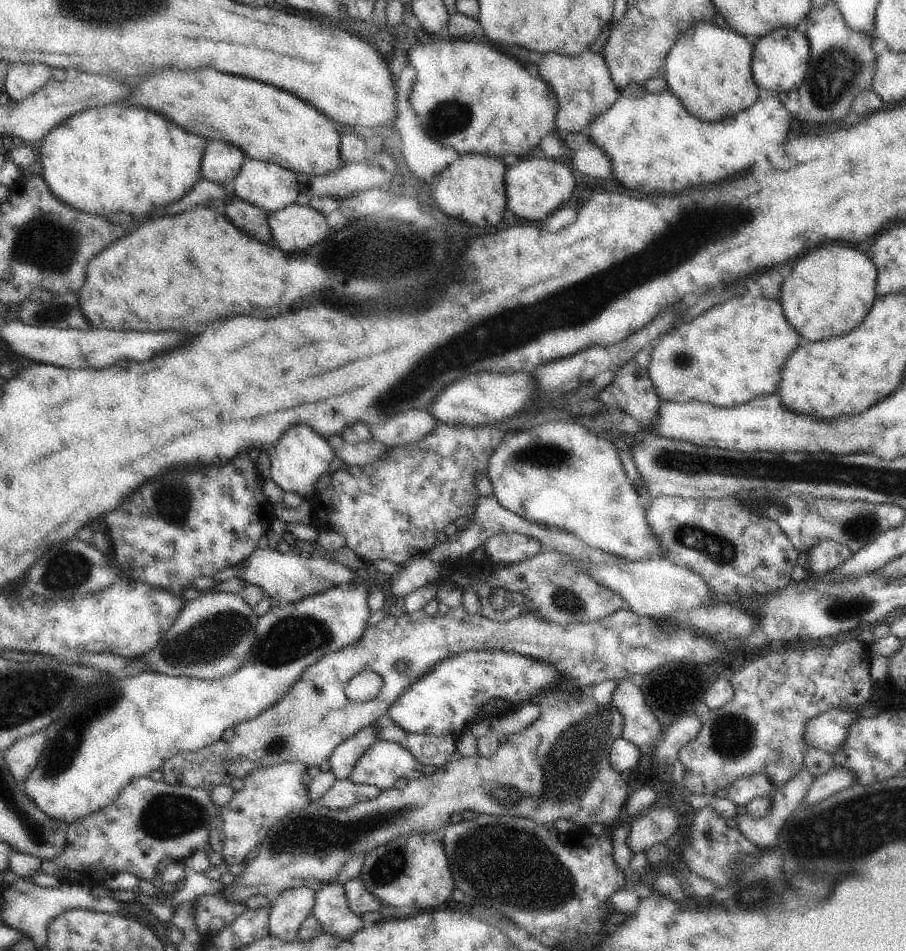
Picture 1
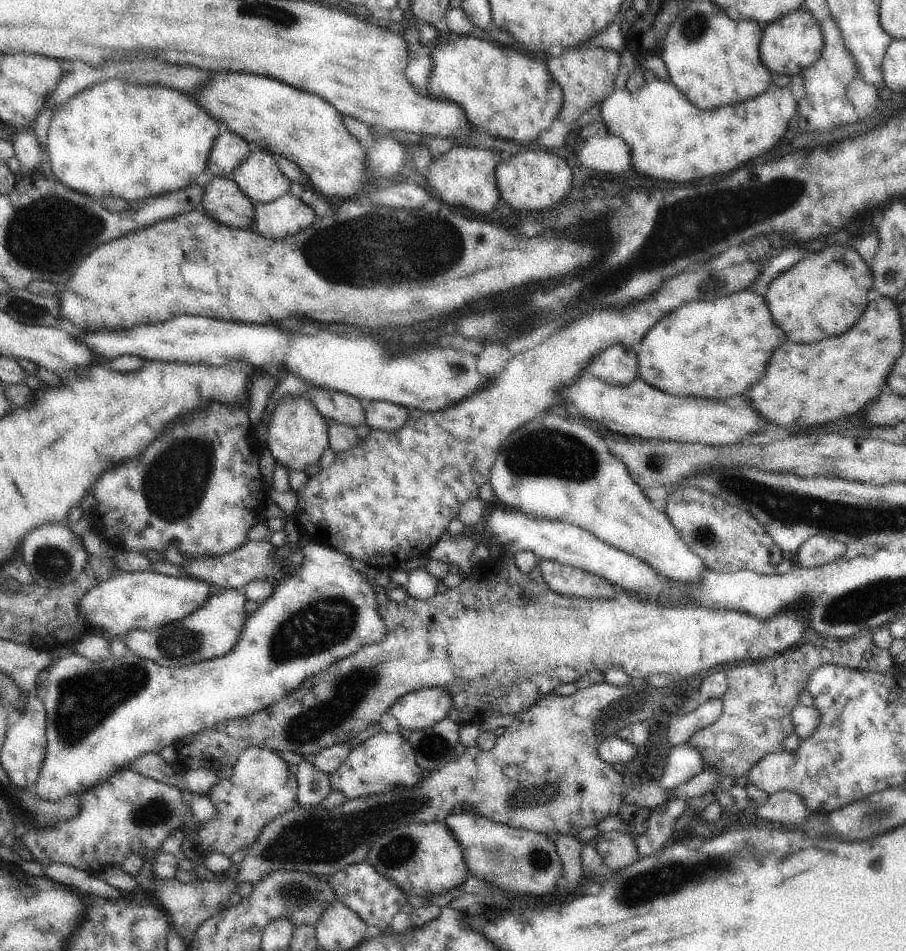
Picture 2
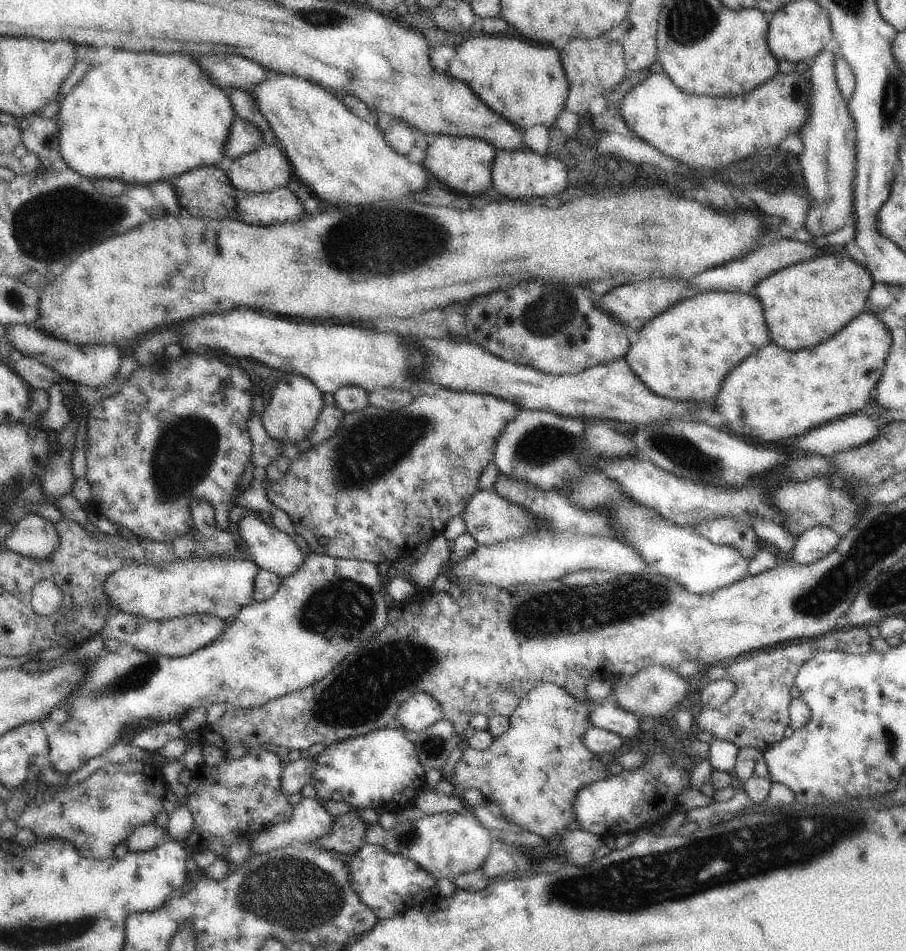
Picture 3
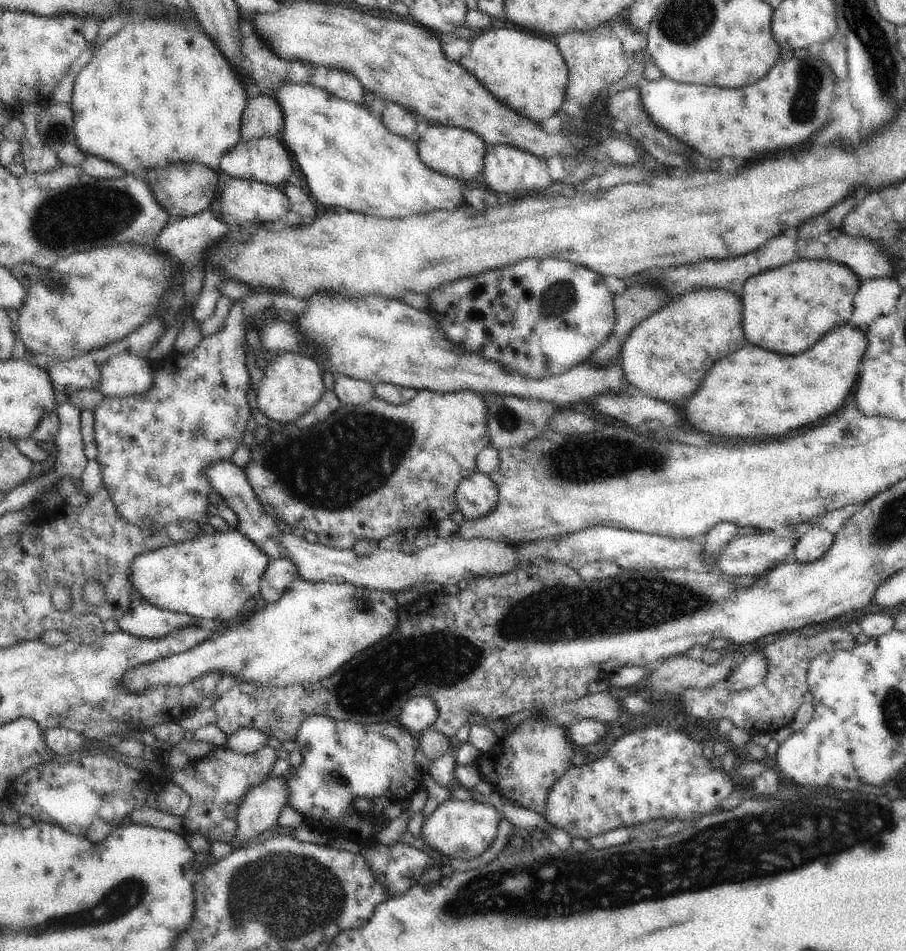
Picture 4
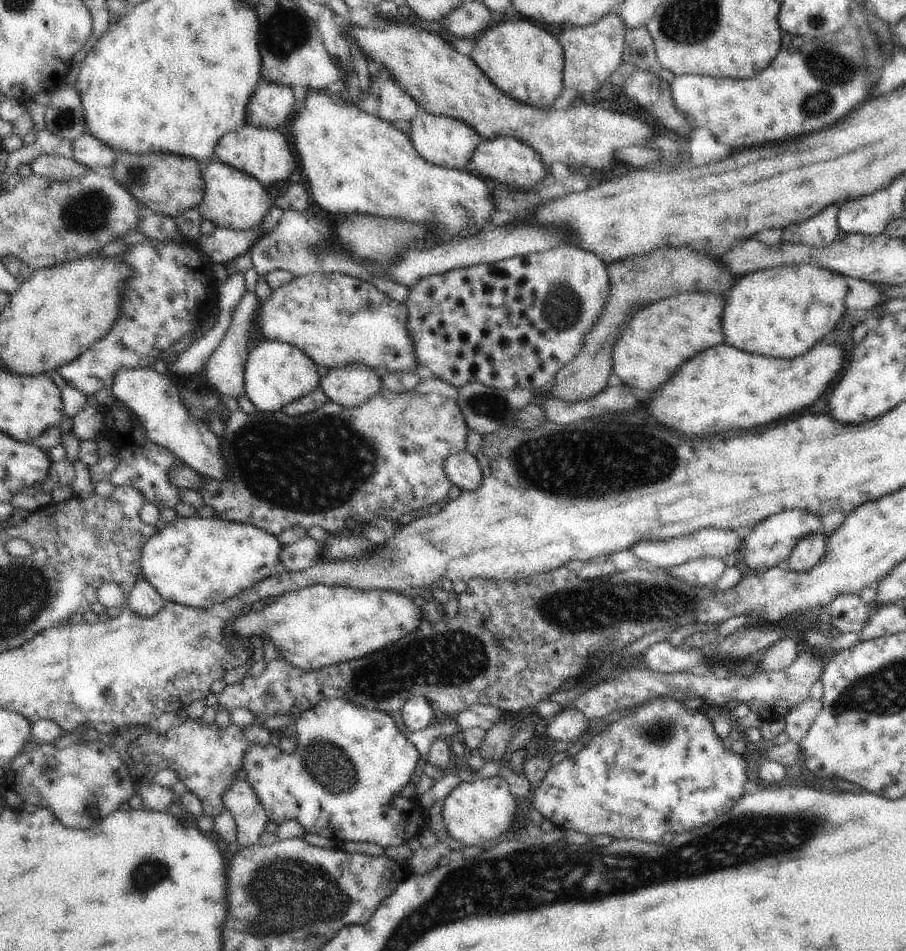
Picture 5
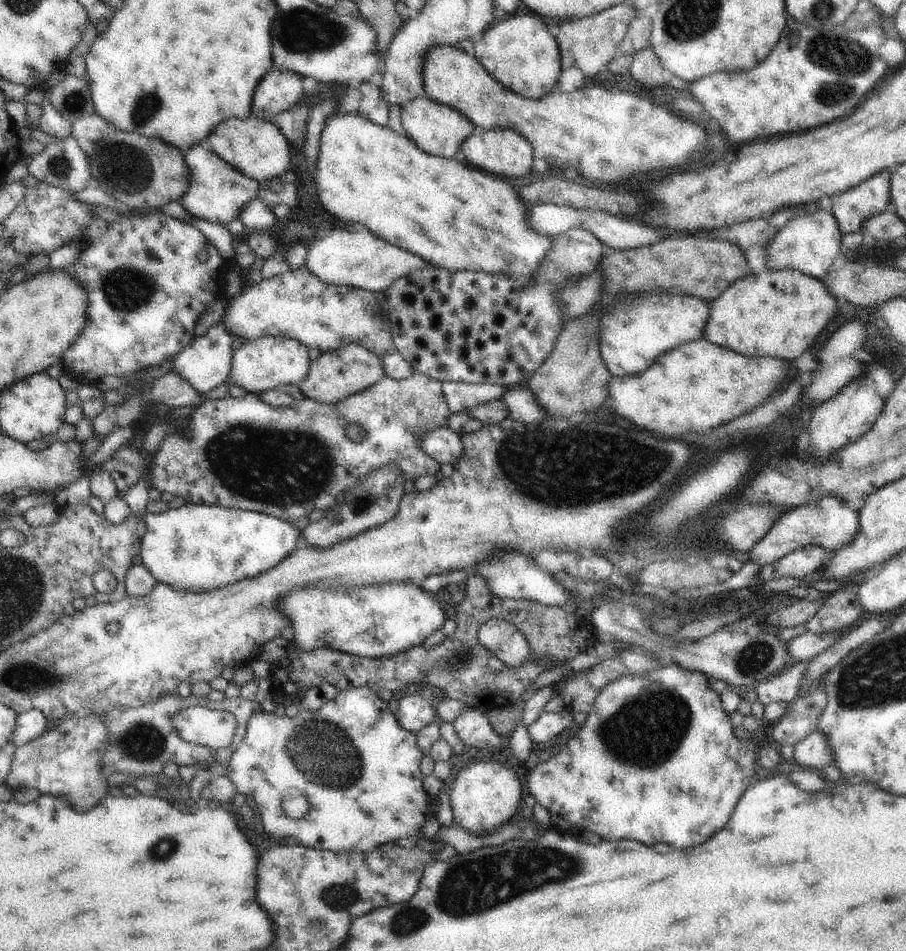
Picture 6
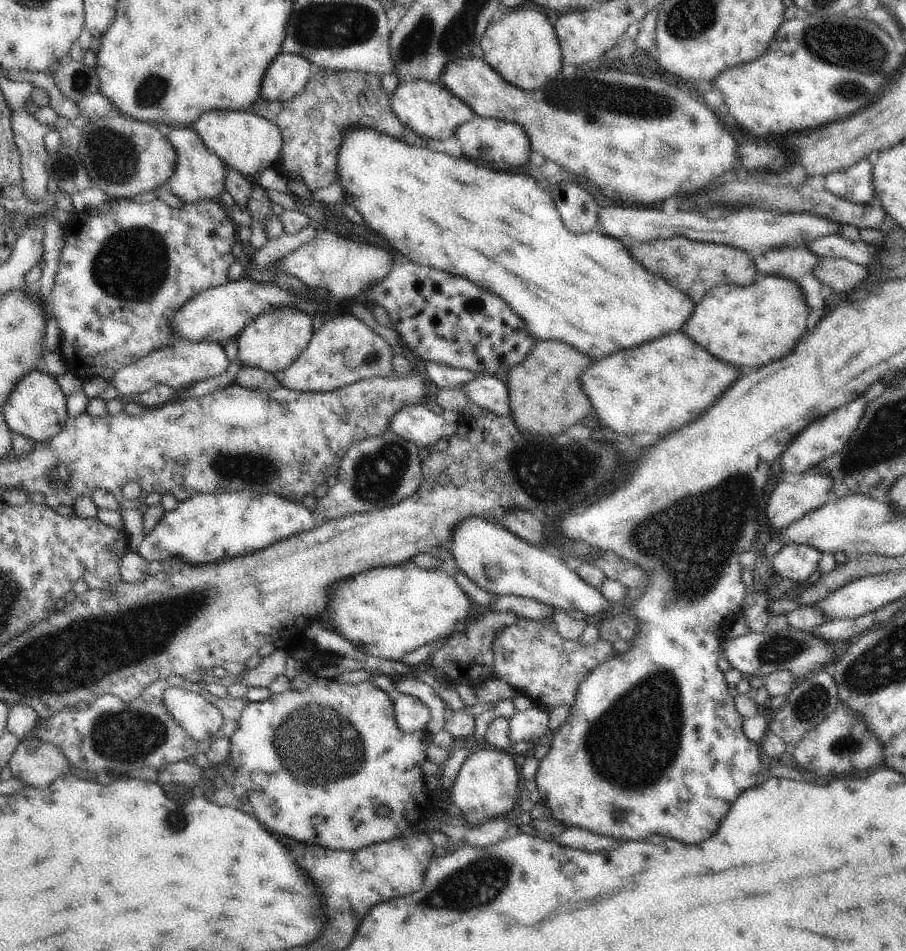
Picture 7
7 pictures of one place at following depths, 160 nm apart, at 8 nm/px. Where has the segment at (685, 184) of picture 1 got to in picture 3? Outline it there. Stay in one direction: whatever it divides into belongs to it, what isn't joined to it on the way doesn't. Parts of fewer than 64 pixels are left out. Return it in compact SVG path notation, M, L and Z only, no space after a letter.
M796 71L790 74L776 72L766 84L736 98L736 100L722 100L722 98L708 98L708 96L696 96L680 90L672 83L672 80L664 74L651 73L641 84L631 88L620 102L620 114L626 120L628 128L640 136L642 141L652 145L656 150L672 160L684 162L692 170L706 168L706 170L720 170L734 162L740 162L744 158L754 156L756 152L762 152L764 148L772 148L782 144L788 134L800 134L804 130L804 124L808 120L810 112L810 72L803 73Z

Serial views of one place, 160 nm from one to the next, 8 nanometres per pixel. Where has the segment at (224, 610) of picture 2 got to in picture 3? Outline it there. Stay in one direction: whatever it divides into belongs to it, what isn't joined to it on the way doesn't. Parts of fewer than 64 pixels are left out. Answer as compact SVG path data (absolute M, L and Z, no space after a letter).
M114 611L99 632L102 640L116 639L142 652L169 656L170 658L187 657L197 650L215 642L228 628L227 620L209 614L195 614L178 617L170 621L148 621L144 617Z

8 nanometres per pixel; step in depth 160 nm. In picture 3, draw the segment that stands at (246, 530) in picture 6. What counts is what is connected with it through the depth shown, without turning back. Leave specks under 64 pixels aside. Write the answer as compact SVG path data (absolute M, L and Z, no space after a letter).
M180 559L167 564L132 564L113 572L103 584L113 611L144 617L148 621L170 621L178 617L209 614L228 620L253 600L255 578L260 570L255 562L238 559Z

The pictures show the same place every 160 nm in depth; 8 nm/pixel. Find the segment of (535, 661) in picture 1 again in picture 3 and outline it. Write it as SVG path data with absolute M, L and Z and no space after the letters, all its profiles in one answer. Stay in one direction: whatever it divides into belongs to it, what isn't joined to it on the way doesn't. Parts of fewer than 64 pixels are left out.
M416 693L405 700L396 717L411 736L427 729L442 718L441 704L428 693Z

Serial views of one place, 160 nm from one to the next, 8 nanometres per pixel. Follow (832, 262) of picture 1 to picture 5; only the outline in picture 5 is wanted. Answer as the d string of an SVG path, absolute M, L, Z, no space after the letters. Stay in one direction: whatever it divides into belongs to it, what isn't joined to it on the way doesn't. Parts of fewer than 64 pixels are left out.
M815 264L762 269L738 279L723 312L725 344L776 358L796 358L830 334L846 312L847 278Z

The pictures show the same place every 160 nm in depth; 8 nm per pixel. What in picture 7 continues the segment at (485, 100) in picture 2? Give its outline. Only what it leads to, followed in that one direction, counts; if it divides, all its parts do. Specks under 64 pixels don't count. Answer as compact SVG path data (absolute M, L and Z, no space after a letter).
M511 9L507 14L500 15L485 30L480 41L484 60L500 76L512 86L527 91L538 90L541 86L552 82L561 73L563 56L559 38L555 28L549 23L548 17L536 10Z

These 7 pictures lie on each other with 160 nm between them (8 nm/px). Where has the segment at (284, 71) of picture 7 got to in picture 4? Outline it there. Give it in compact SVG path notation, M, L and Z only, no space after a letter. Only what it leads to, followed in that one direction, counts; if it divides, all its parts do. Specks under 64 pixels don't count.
M273 94L252 96L241 121L242 142L275 136L283 129L283 114Z

